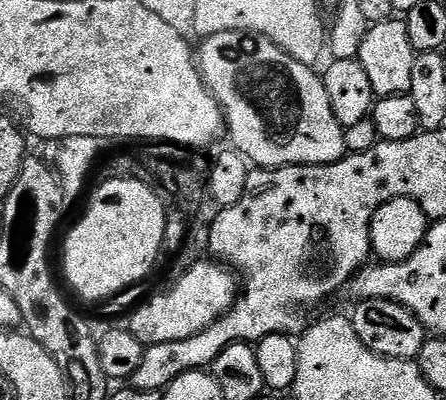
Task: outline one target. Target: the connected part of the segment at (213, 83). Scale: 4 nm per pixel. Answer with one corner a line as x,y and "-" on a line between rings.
251,31
215,33
204,36
200,42
201,48
198,46
195,51
195,62
207,89
225,115
227,139
250,164
261,169
326,167
345,158
345,128
335,117
335,109
331,109
324,78
318,72
316,75
310,64
300,63
267,37

